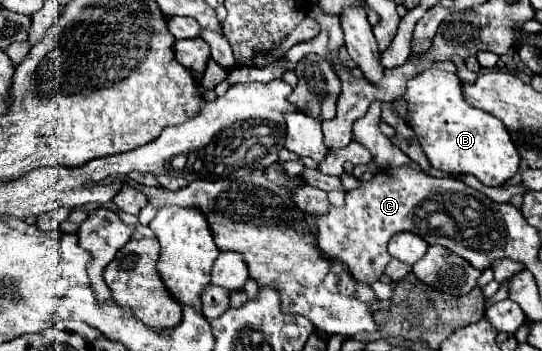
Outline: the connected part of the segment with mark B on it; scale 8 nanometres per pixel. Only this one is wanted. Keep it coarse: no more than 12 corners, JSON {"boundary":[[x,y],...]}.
{"boundary":[[455,73],[409,79],[405,121],[431,167],[503,187],[519,157]]}

